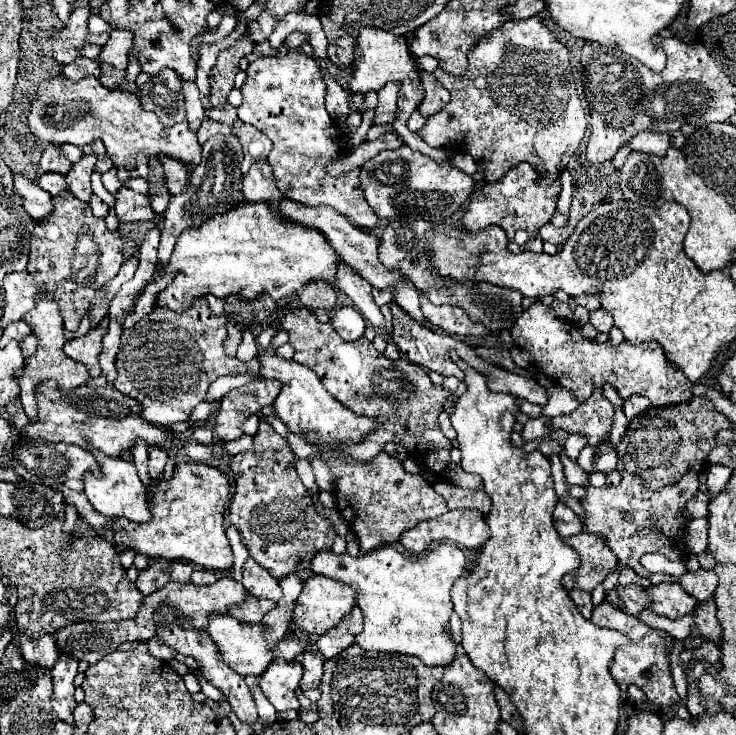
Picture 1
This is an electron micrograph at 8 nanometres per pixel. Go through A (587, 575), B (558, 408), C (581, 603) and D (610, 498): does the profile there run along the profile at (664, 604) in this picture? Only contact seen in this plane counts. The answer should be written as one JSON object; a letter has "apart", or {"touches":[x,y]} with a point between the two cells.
{"A":"apart","B":"apart","C":"apart","D":{"touches":[665,581]}}

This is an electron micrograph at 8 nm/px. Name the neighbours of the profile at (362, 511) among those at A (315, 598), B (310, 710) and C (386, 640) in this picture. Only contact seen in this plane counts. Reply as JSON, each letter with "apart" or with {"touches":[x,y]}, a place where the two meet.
{"A":"apart","B":"apart","C":{"touches":[375,549]}}

